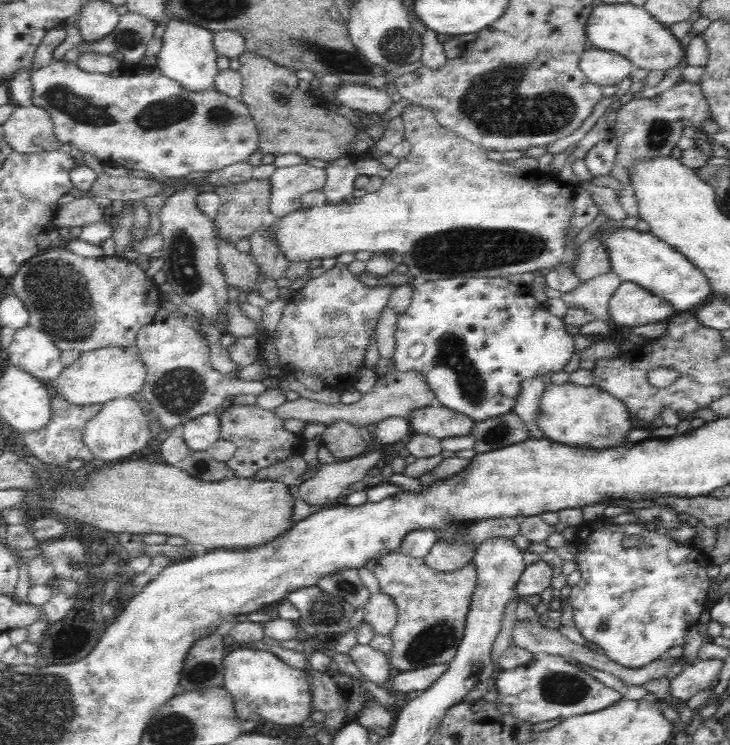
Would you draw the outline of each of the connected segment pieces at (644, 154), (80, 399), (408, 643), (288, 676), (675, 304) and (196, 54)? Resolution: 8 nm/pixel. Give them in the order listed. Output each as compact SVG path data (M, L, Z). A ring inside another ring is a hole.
M681 79L652 98L633 98L616 110L616 120L611 131L611 136L616 137L614 162L630 169L641 162L670 157L683 136L684 128L693 126L700 129L710 119L713 120L713 116L699 83Z
M136 346L106 347L82 353L72 366L47 385L52 394L60 393L78 407L103 406L116 398L141 397L146 375L145 362Z
M399 550L390 554L386 554L386 556L382 556L381 559L377 560L376 568L373 570L373 573L376 575L378 579L380 590L384 594L389 594L391 598L394 599L394 602L397 606L397 622L392 629L392 632L389 634L393 640L392 650L388 653L389 655L389 665L392 668L393 672L406 672L408 670L416 670L419 668L424 668L432 665L446 665L448 666L452 660L454 660L455 654L457 653L458 645L462 640L463 636L463 628L465 625L465 618L470 606L470 600L472 593L474 592L476 586L476 569L474 568L473 561L470 561L467 565L464 565L462 568L455 570L454 572L449 573L436 573L436 571L430 569L428 565L425 563L425 559L418 559L406 556L402 554Z
M249 646L235 649L224 657L223 673L222 685L233 700L247 702L252 711L268 722L294 726L308 720L313 713L313 692L307 670L288 666L270 651L254 650Z
M612 227L603 234L607 234L603 243L609 252L611 272L616 274L621 282L633 282L653 296L666 300L676 316L688 314L696 308L700 310L710 302L713 293L703 273L667 242L650 232L641 233L624 227Z
M168 17L165 24L162 46L157 54L157 68L188 90L200 92L213 87L214 78L219 73L219 57L213 43L214 32L181 18Z

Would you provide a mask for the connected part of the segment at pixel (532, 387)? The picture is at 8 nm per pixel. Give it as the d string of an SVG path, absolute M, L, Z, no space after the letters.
M534 377L522 383L521 394L516 400L513 414L516 414L528 429L528 439L542 440L546 438L539 425L540 402L546 386L540 377Z

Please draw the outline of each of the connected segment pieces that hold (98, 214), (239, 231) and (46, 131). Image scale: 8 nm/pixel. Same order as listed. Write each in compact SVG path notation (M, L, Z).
M91 197L75 198L72 202L61 205L53 218L52 224L62 226L86 226L104 220L103 203Z
M254 177L246 182L236 182L226 186L213 185L214 193L220 197L220 206L215 218L215 226L219 237L228 242L236 242L240 238L249 237L252 232L265 224L270 214L271 182L269 178L256 179Z
M34 103L16 105L14 112L1 125L3 140L14 149L14 153L40 153L56 150L61 145L54 137L50 113Z

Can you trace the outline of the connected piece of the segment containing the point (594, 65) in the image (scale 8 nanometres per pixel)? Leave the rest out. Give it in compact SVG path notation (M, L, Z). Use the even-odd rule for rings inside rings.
M588 47L579 61L579 70L588 82L603 88L621 83L634 71L633 65L618 54Z

